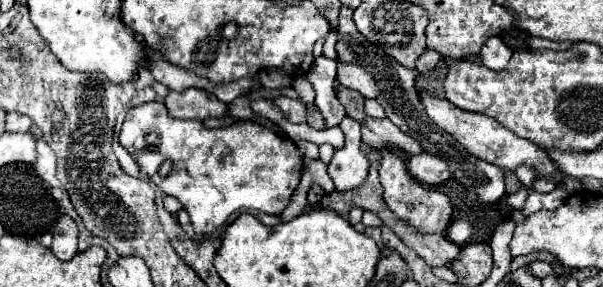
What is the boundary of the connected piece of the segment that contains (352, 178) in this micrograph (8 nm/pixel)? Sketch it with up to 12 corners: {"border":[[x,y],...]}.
{"border":[[359,122],[339,124],[345,148],[335,150],[329,174],[347,192],[365,182],[369,160]]}

